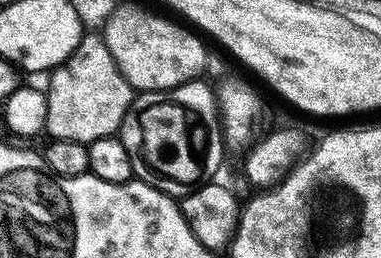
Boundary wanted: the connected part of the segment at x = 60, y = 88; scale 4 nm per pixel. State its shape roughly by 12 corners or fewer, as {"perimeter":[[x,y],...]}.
{"perimeter":[[98,32],[45,87],[45,133],[117,135],[134,87]]}

